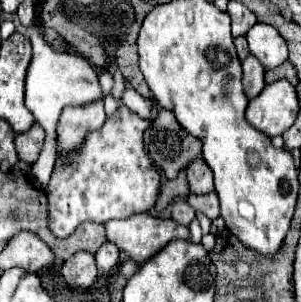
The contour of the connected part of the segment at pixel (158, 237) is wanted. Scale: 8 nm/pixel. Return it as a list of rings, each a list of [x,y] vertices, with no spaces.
[[[138,213],[124,221],[108,221],[104,227],[108,241],[114,241],[120,251],[140,265],[154,257],[172,239],[190,239],[188,227],[148,213]]]

